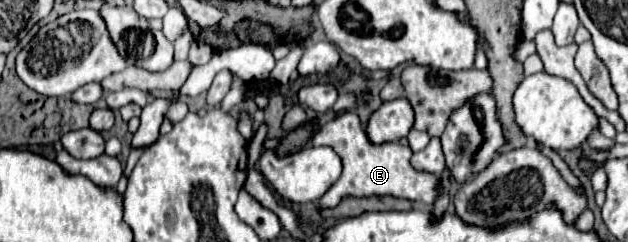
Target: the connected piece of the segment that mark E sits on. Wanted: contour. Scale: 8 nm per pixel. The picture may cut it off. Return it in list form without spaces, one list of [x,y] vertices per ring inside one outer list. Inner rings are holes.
[[[353,112],[339,114],[335,120],[327,122],[319,132],[313,134],[311,144],[323,144],[331,146],[343,160],[343,174],[329,188],[329,192],[319,200],[323,208],[333,208],[339,204],[343,196],[395,196],[405,198],[411,202],[421,202],[427,206],[433,206],[439,196],[441,178],[437,178],[431,172],[419,172],[411,166],[411,148],[401,146],[399,142],[385,142],[385,144],[371,144],[359,116]]]

